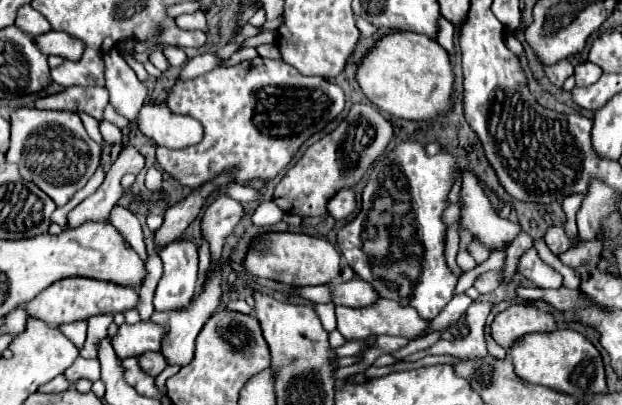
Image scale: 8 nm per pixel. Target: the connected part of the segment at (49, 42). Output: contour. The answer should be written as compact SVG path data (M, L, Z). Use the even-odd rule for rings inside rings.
M49 30L47 34L35 36L35 44L43 50L43 54L61 56L65 60L79 60L83 54L83 44L65 32Z

